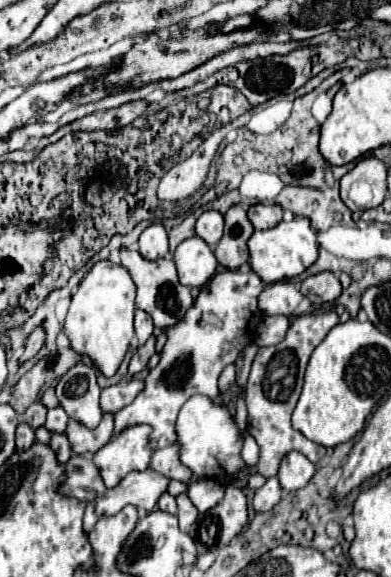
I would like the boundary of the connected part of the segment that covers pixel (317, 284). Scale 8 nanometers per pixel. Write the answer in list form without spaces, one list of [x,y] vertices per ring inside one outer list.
[[[321,272],[321,274],[309,276],[301,284],[301,294],[307,296],[313,304],[335,302],[341,294],[341,282],[333,272]]]

